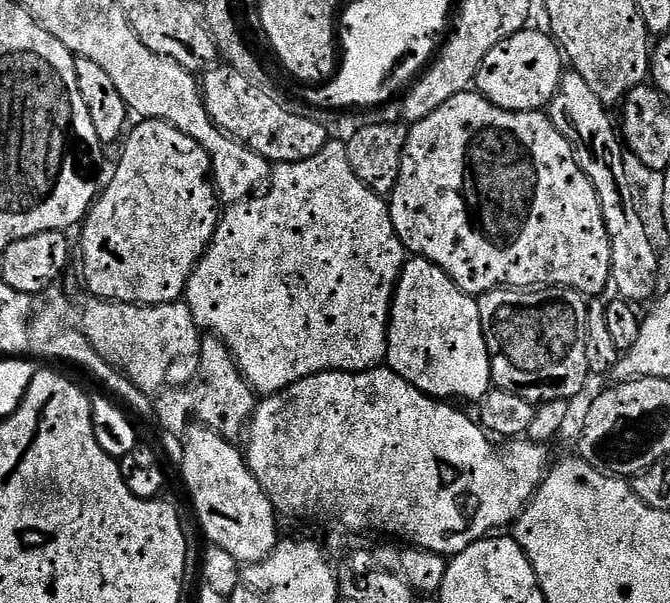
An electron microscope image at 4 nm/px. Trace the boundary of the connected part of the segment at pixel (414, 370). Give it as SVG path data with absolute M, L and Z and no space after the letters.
M405 259L404 268L396 280L396 291L392 293L392 310L388 313L386 364L403 380L430 397L452 402L457 396L460 400L479 402L493 387L493 382L477 297L464 292L438 265L431 264L429 260Z

